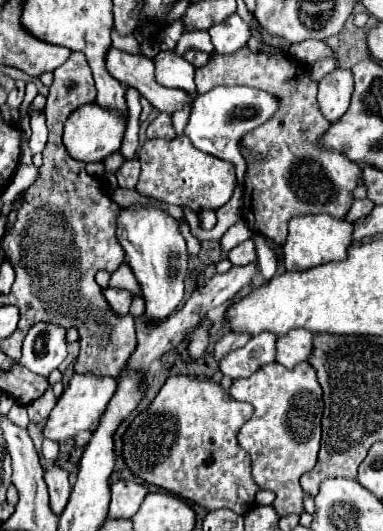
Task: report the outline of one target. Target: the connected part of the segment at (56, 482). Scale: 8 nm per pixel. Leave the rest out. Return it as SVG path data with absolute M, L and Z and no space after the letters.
M46 467L46 485L50 491L50 509L60 515L68 503L68 495L70 495L70 483L68 483L68 473L60 467Z

